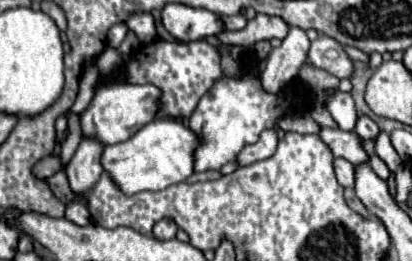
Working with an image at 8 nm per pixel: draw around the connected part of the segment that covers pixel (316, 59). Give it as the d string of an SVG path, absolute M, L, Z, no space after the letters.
M319 36L315 42L311 42L307 62L315 68L323 68L331 72L337 78L351 78L355 70L353 60L347 56L343 44L335 42L329 36Z

